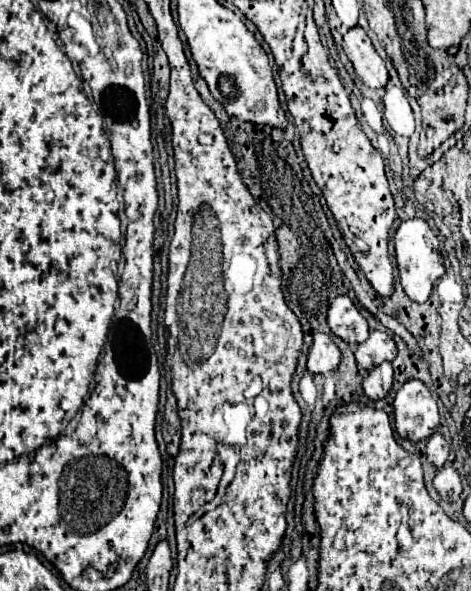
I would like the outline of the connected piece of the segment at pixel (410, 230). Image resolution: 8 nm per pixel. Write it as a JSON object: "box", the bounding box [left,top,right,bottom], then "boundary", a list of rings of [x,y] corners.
{"box":[394,219,444,303],"boundary":[[[408,219],[402,221],[400,227],[396,229],[394,243],[396,243],[396,263],[400,271],[400,283],[412,301],[424,303],[432,293],[434,281],[444,275],[444,259],[440,253],[440,241],[436,233],[428,227],[424,219]]]}

